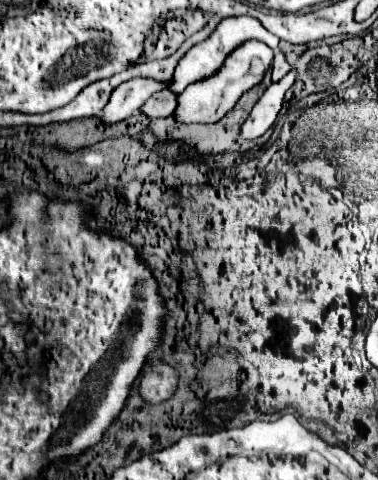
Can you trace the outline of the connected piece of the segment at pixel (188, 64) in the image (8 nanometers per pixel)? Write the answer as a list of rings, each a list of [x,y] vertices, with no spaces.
[[[232,16],[232,18],[224,18],[224,20],[216,26],[216,30],[212,32],[212,36],[210,36],[208,40],[192,46],[192,48],[180,58],[180,62],[178,62],[176,70],[174,70],[174,76],[172,76],[172,84],[168,86],[168,90],[174,92],[174,94],[182,94],[182,92],[186,90],[186,86],[194,84],[196,80],[200,82],[200,80],[206,80],[206,78],[214,76],[214,74],[222,68],[226,56],[228,56],[230,52],[234,52],[240,44],[248,42],[248,40],[266,42],[266,46],[270,46],[272,50],[276,50],[276,48],[278,48],[278,42],[280,42],[274,34],[270,34],[268,30],[264,30],[262,24],[260,24],[256,18],[252,18],[252,16]]]

